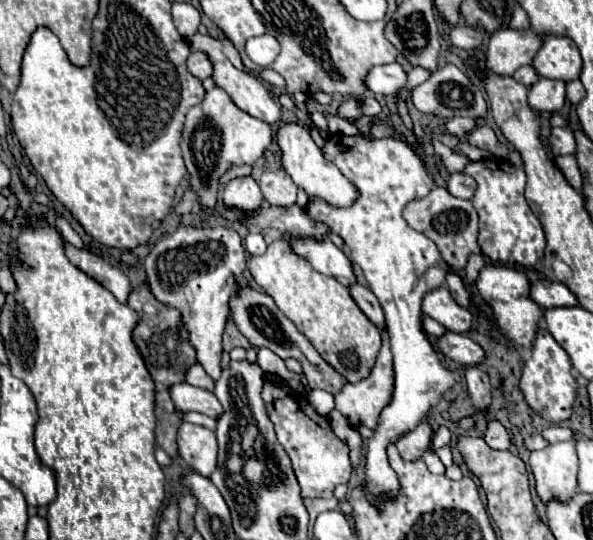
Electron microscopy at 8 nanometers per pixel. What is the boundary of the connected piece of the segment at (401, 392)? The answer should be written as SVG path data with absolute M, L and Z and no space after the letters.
M332 134L326 138L322 152L324 152L326 160L336 164L340 168L340 172L356 186L358 198L346 208L336 208L336 206L322 202L316 196L312 196L312 198L308 198L306 212L310 218L326 224L332 232L336 232L344 240L352 262L356 262L362 268L370 290L380 300L380 306L382 306L384 318L386 318L386 328L390 332L392 356L394 356L394 392L392 392L390 404L380 414L380 426L374 430L374 438L370 438L366 444L366 486L370 488L372 494L382 494L382 492L394 494L398 490L398 478L386 460L386 446L390 442L396 442L402 434L414 430L420 424L422 416L428 412L428 408L438 404L440 394L456 382L456 374L448 372L442 366L438 352L430 344L428 336L422 332L422 316L420 316L422 314L420 306L422 306L424 294L432 288L444 284L446 274L452 268L442 258L438 246L430 238L426 238L424 234L412 230L402 218L404 204L408 204L414 198L426 196L432 188L436 188L436 182L434 182L432 172L426 168L426 162L416 154L416 150L412 148L412 144L406 136L392 136L386 140L370 140L366 134L358 134L358 136Z

